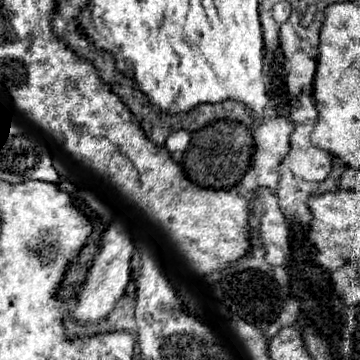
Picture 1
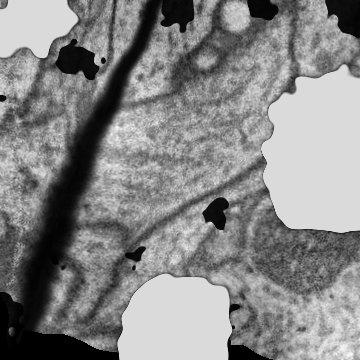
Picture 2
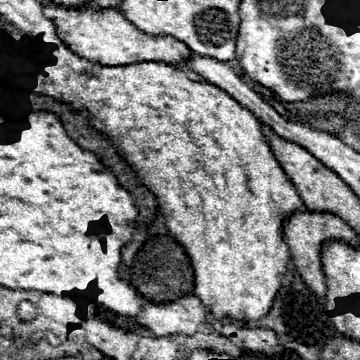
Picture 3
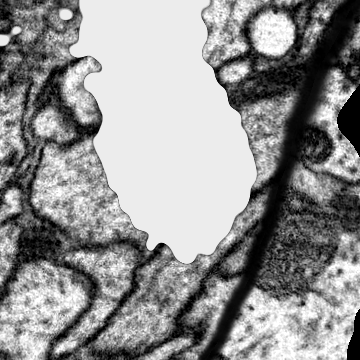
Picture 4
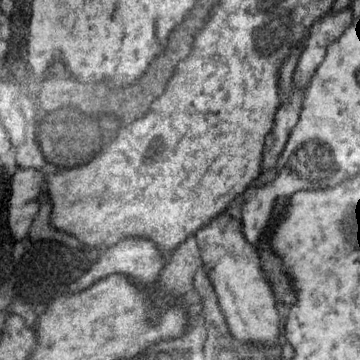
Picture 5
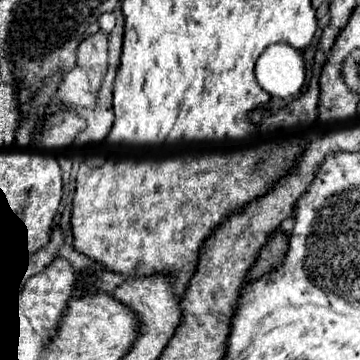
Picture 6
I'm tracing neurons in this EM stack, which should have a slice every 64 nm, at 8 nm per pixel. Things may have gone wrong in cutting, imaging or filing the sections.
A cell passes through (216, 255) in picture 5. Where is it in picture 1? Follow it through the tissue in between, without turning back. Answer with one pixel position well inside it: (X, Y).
(106, 283)

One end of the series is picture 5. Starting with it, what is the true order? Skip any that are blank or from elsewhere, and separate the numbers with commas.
5, 1, 3, 2, 4, 6

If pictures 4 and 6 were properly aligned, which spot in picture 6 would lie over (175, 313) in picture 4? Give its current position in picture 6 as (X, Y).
(230, 332)

